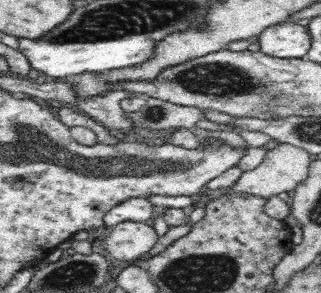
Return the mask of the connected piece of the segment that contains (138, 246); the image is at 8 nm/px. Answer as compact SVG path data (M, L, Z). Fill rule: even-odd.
M122 221L113 226L103 243L109 258L119 265L146 257L158 237L145 222Z

